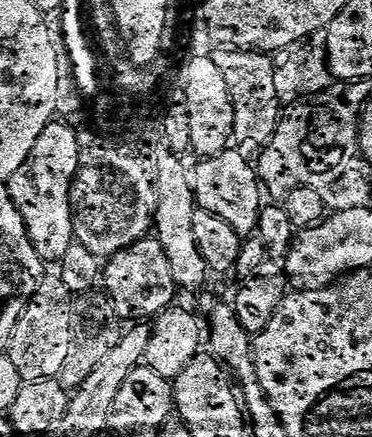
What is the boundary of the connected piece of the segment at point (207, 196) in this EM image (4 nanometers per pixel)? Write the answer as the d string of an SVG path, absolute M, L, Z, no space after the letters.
M235 149L221 151L201 160L198 168L192 171L194 200L201 211L212 213L221 220L228 221L238 235L253 236L257 232L260 210L264 205L264 191L260 186L258 172Z

